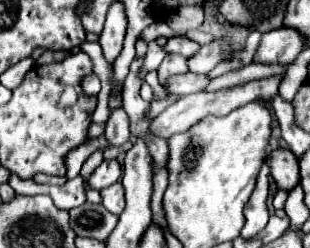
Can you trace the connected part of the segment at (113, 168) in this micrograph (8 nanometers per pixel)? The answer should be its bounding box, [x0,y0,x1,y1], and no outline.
[94,160,122,190]

